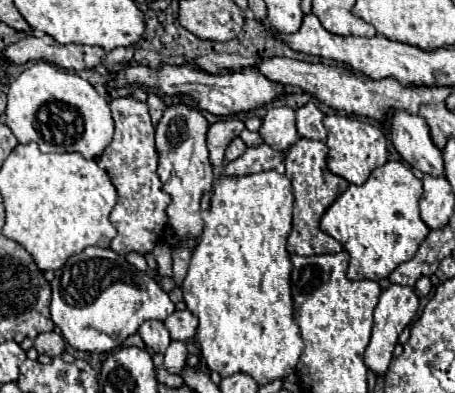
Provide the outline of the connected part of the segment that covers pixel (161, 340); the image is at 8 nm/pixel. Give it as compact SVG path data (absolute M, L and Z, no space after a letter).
M146 321L140 329L138 329L138 335L142 337L142 341L146 343L146 347L154 353L164 353L170 345L170 333L168 329L164 327L162 321Z

